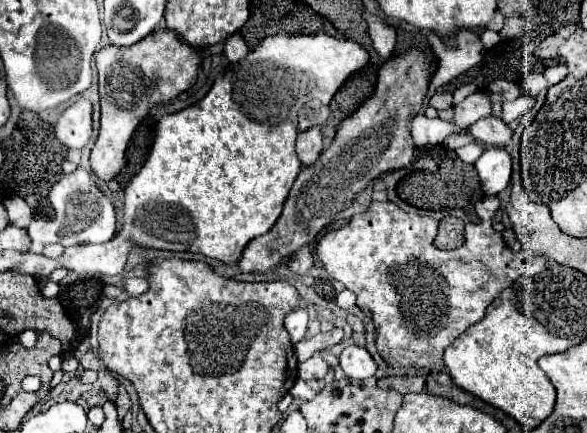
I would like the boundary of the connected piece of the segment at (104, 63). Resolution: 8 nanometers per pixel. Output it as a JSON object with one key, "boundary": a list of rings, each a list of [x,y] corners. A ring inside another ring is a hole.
{"boundary":[[[172,29],[152,31],[142,41],[130,47],[106,45],[96,53],[96,67],[100,77],[100,135],[90,153],[92,171],[102,179],[114,179],[124,165],[124,151],[128,141],[152,105],[170,101],[194,85],[198,67],[202,63],[202,49],[188,45]]]}

